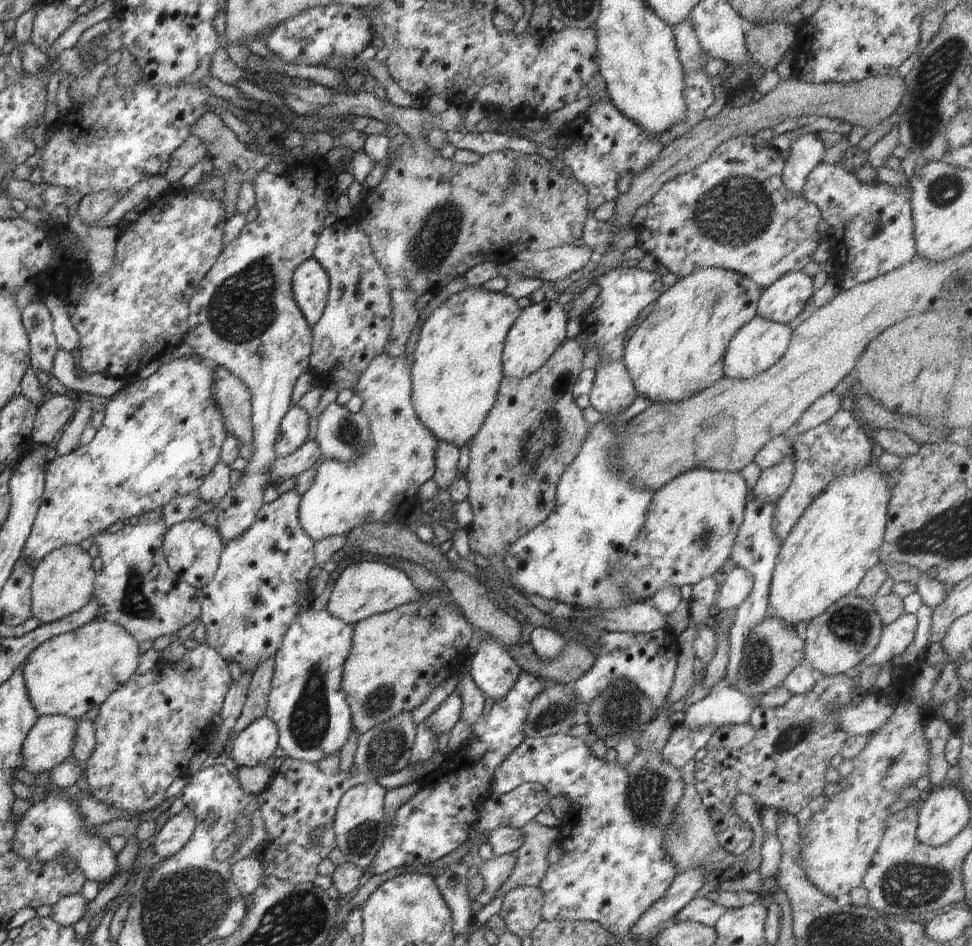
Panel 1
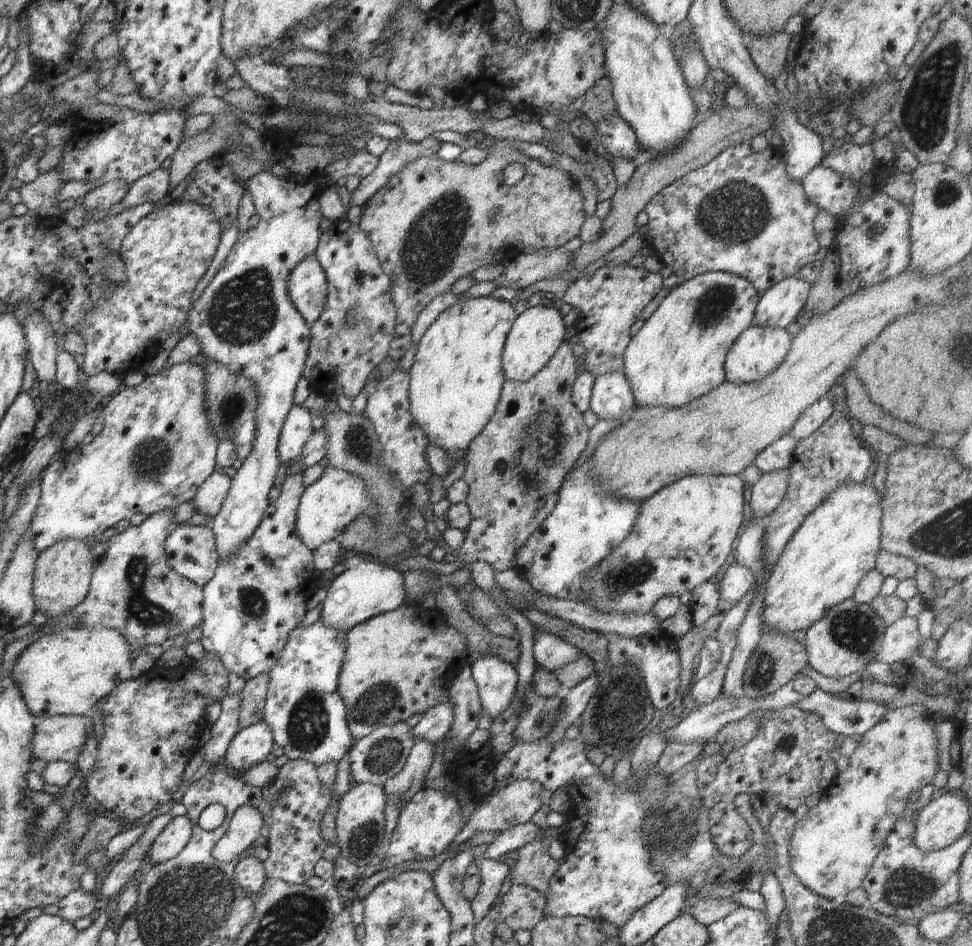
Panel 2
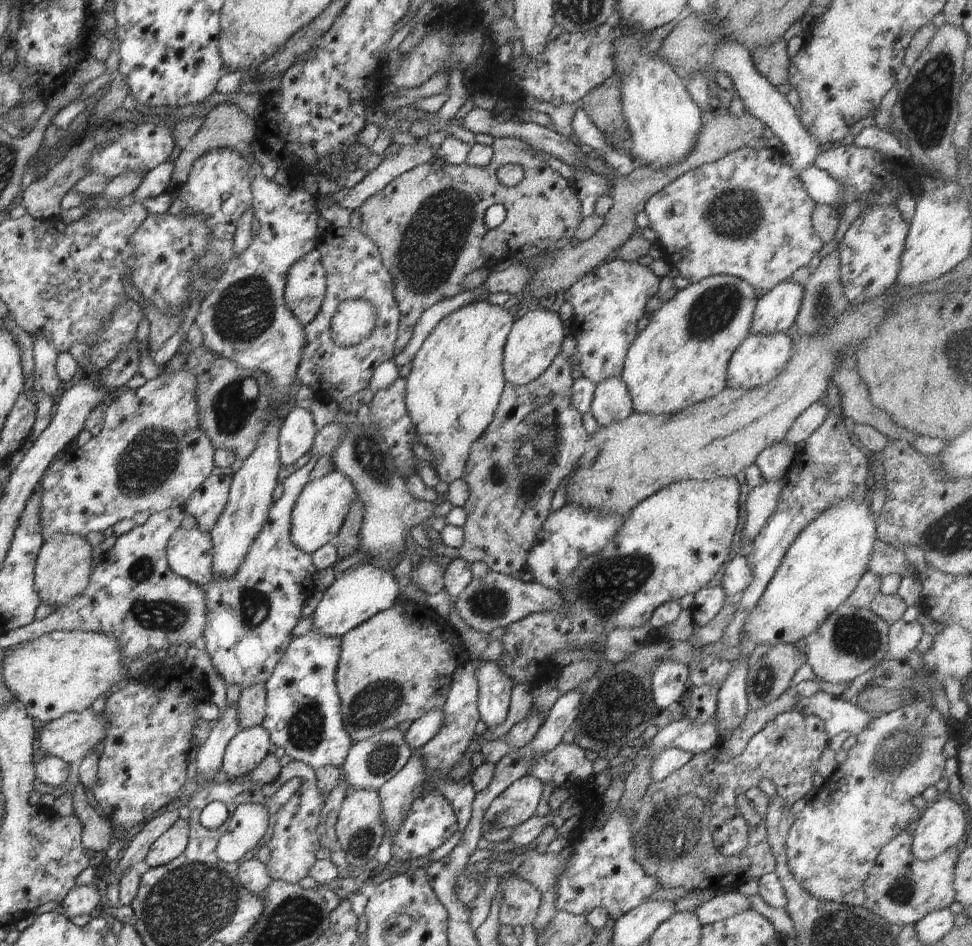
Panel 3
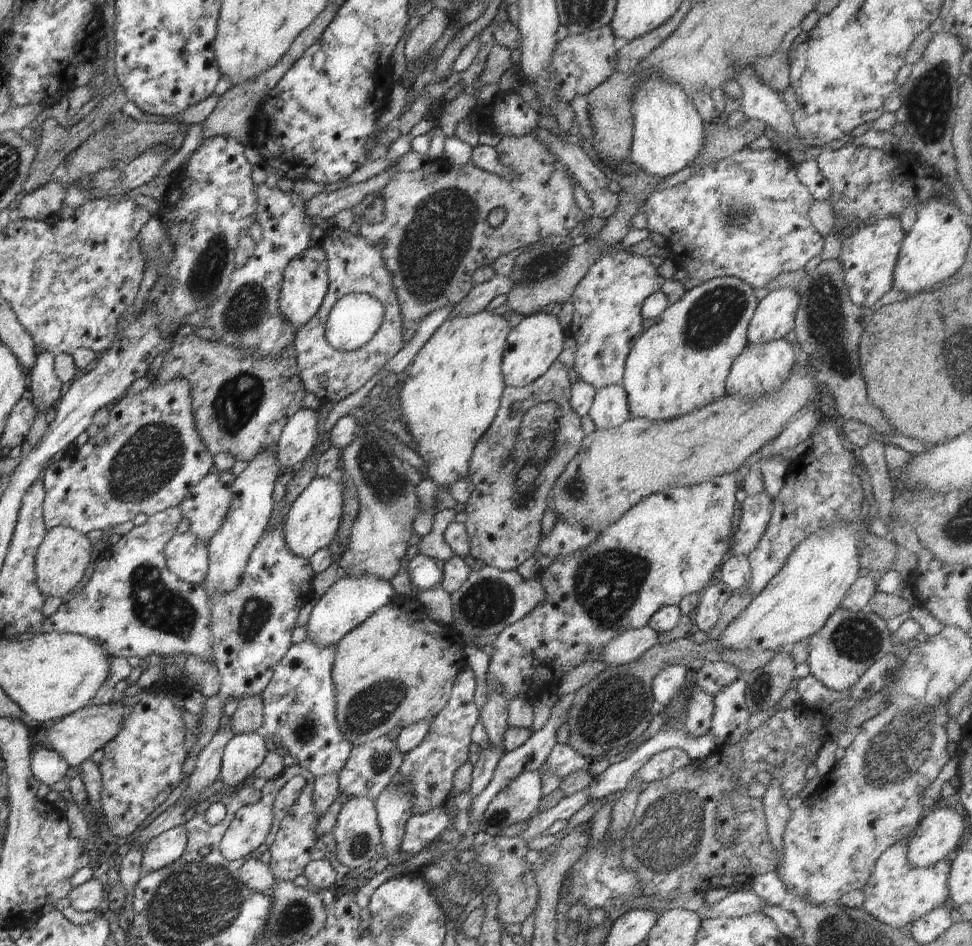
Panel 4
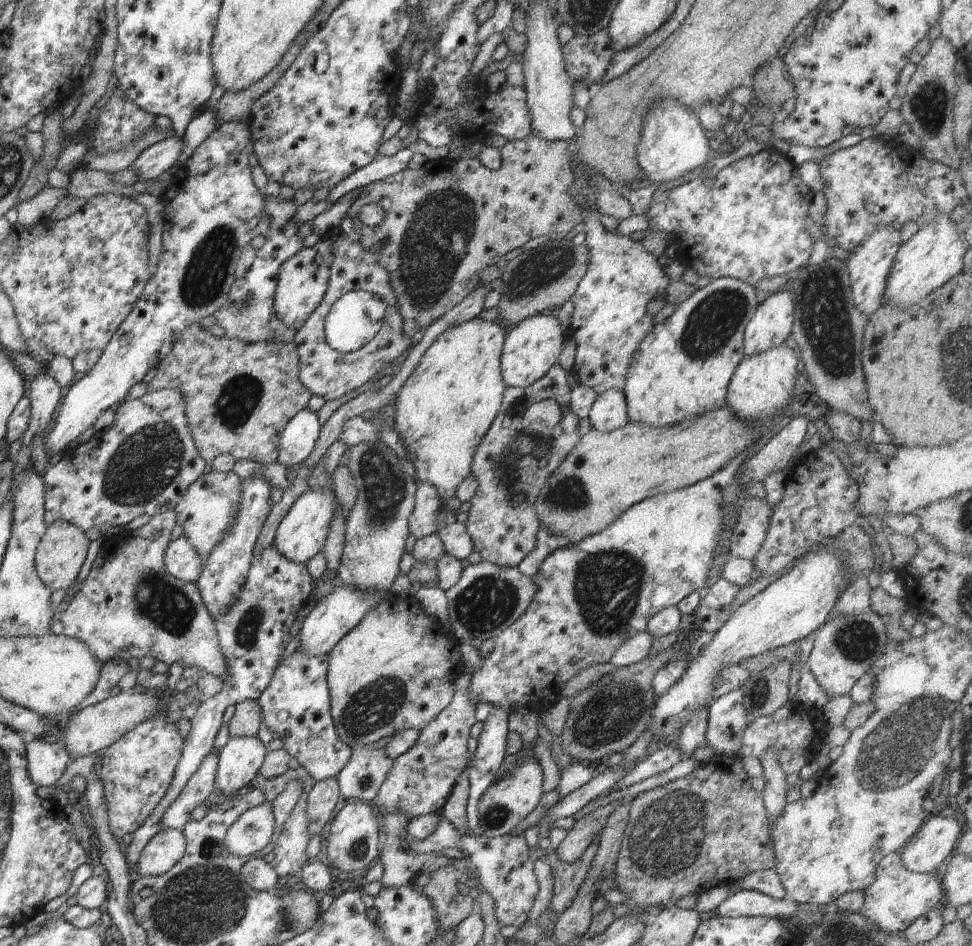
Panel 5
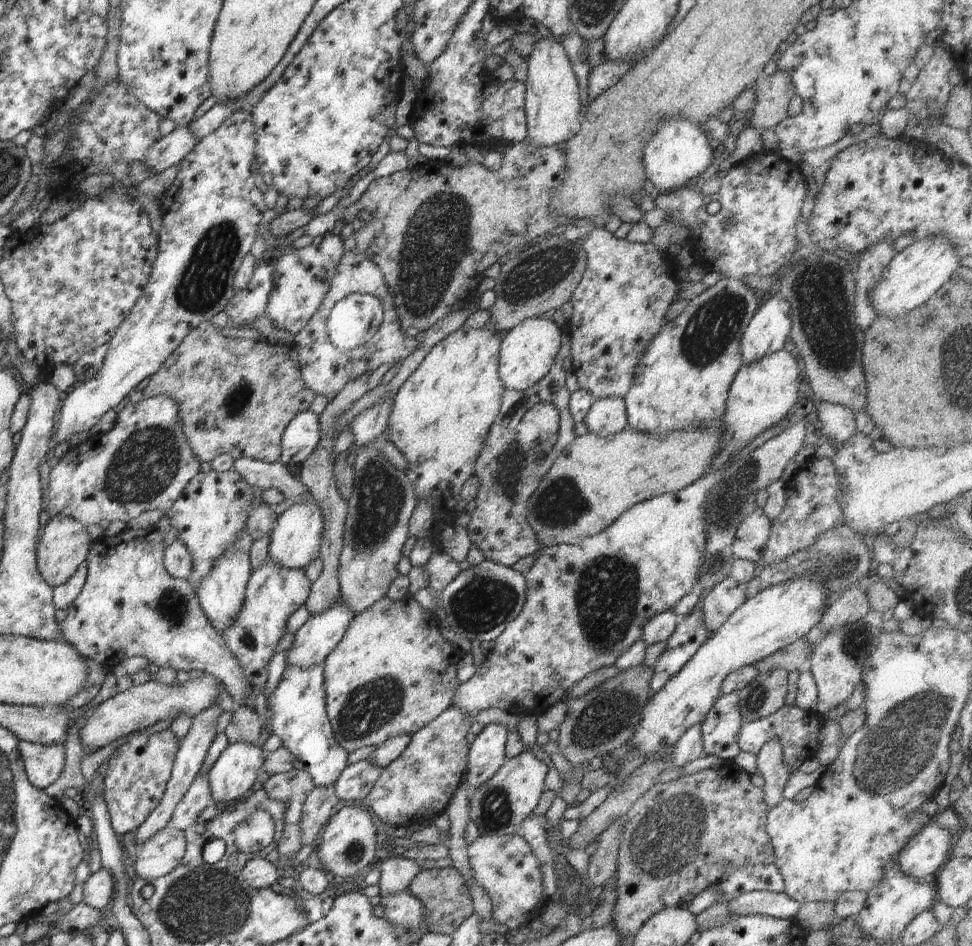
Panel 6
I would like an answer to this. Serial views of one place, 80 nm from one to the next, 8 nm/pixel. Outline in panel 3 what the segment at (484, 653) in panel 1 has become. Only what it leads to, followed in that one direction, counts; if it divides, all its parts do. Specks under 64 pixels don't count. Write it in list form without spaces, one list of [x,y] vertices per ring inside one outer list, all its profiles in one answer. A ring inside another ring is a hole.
[[[480,661],[474,674],[479,688],[479,714],[488,730],[501,725],[508,716],[514,682],[496,662]]]

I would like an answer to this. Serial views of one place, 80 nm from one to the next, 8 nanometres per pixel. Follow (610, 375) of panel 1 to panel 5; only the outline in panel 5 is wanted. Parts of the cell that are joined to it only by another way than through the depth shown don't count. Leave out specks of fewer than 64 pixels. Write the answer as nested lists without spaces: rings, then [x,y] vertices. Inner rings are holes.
[[[609,390],[597,395],[588,420],[593,429],[609,433],[629,423],[627,400],[623,391]]]

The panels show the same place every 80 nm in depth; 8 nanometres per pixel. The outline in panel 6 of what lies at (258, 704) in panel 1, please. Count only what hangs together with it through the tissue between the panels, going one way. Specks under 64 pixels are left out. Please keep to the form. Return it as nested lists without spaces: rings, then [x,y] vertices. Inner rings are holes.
[[[238,706],[232,720],[226,727],[225,734],[230,743],[248,743],[259,746],[260,730],[263,721],[254,708]]]

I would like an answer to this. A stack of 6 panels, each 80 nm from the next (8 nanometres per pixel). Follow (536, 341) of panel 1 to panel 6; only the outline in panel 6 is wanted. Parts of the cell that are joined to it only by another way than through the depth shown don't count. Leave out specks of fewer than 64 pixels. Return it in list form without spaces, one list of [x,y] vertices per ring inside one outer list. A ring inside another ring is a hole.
[[[550,315],[526,319],[504,336],[499,352],[499,377],[505,388],[523,391],[542,380],[554,364],[560,350],[562,328],[559,328]]]

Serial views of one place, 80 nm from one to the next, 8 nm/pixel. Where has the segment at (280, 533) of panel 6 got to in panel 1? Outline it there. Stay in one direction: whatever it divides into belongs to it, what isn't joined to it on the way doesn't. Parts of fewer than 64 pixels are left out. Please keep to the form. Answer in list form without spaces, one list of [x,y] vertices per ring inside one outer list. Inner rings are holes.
[[[406,350],[403,356],[391,357],[385,352],[382,352],[368,365],[368,368],[362,373],[362,376],[358,379],[357,385],[354,388],[354,393],[356,393],[363,401],[363,407],[361,413],[368,419],[369,427],[371,428],[371,444],[365,451],[363,455],[357,460],[349,463],[341,463],[340,461],[326,460],[322,458],[317,464],[317,473],[315,479],[313,480],[312,486],[301,496],[301,501],[299,504],[299,526],[302,530],[313,540],[314,544],[325,538],[330,538],[333,536],[345,535],[350,529],[355,526],[361,525],[362,523],[367,523],[374,521],[375,523],[390,524],[400,521],[395,514],[398,512],[398,508],[404,504],[404,502],[410,502],[414,504],[412,496],[418,494],[420,486],[424,484],[427,480],[430,480],[435,473],[435,448],[438,444],[435,436],[426,428],[418,417],[416,416],[413,402],[412,402],[412,391],[411,391],[411,368],[413,365],[413,354],[408,355],[408,350]]]

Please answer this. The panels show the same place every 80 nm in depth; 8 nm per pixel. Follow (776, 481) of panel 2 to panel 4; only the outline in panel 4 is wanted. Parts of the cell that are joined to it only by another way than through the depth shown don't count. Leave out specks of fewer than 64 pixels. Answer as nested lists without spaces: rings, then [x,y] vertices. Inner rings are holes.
[[[767,491],[748,495],[742,504],[742,518],[738,522],[738,530],[732,536],[730,554],[748,557],[766,531],[773,510],[774,498],[770,498]]]

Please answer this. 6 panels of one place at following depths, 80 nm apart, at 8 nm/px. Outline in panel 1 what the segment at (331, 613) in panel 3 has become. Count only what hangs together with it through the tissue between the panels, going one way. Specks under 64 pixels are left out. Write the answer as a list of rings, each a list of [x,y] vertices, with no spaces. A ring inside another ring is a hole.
[[[363,561],[346,568],[335,580],[326,610],[332,617],[354,626],[369,616],[390,612],[400,605],[416,601],[422,594],[400,569],[380,562]]]

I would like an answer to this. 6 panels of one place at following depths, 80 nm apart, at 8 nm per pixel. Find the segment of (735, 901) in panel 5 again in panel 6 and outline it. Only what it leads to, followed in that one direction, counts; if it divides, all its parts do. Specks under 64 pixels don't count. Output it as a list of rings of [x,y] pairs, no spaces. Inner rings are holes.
[[[750,891],[728,902],[733,915],[766,915],[777,919],[793,919],[801,904],[786,893]]]

